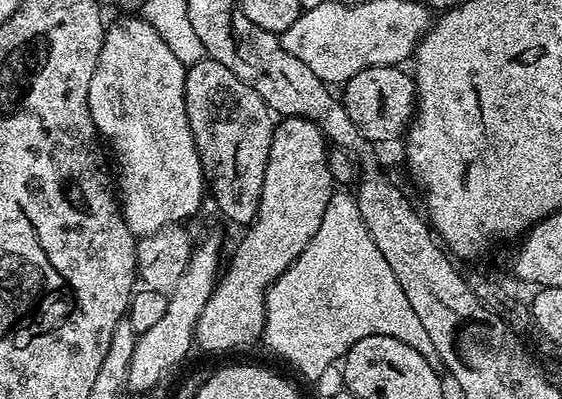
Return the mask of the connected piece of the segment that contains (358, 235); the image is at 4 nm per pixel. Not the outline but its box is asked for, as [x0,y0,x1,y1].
[263,193,438,381]

